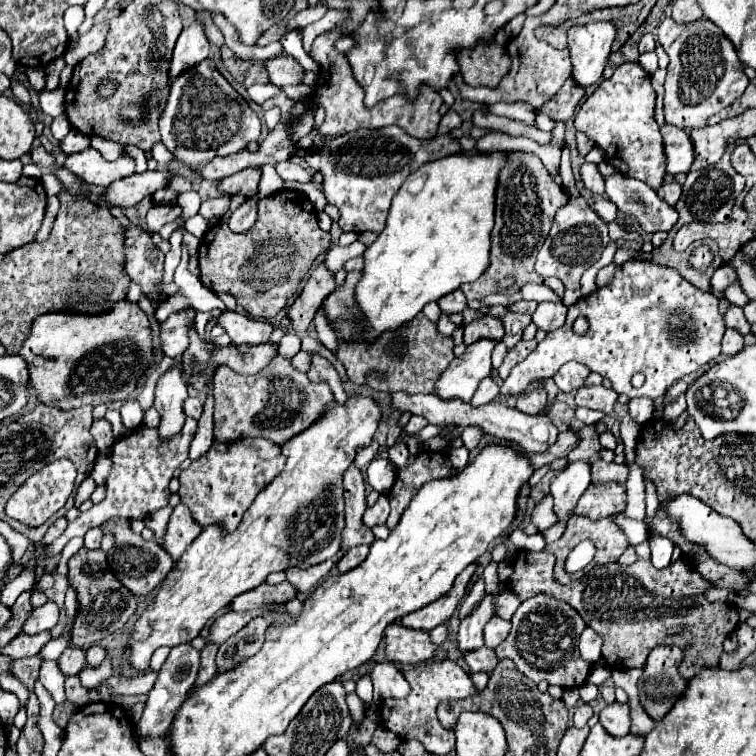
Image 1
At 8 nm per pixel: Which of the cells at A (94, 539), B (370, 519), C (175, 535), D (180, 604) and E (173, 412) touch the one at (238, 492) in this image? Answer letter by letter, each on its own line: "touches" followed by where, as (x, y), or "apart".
A: apart
B: apart
C: touches (191, 515)
D: touches (252, 502)
E: apart

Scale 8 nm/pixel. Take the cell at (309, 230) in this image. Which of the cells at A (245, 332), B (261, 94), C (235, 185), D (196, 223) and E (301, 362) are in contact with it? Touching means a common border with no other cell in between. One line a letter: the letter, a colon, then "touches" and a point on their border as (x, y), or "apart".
A: touches (251, 316)
B: apart
C: touches (239, 194)
D: touches (205, 233)
E: apart

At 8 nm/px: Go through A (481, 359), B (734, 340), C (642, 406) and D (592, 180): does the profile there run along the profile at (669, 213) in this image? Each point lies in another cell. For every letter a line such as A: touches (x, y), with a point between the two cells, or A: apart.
A: apart
B: apart
C: apart
D: touches (604, 183)

